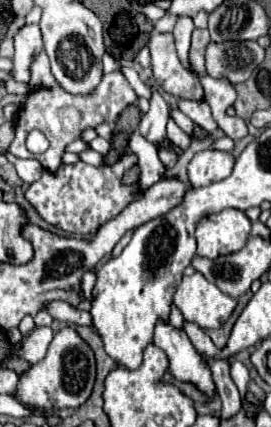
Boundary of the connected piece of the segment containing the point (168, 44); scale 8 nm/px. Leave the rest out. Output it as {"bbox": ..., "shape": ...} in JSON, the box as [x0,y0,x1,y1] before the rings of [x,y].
{"bbox":[149,33,203,99],"shape":[[[153,33],[149,39],[151,69],[159,87],[179,99],[203,99],[203,87],[199,79],[187,71],[175,51],[173,33]]]}

